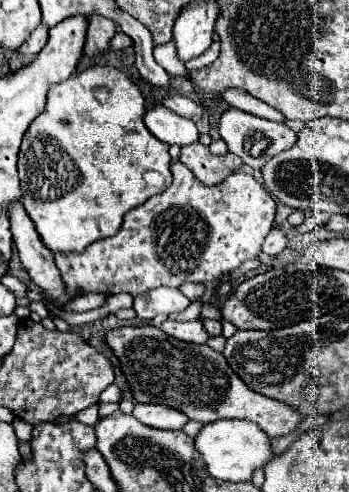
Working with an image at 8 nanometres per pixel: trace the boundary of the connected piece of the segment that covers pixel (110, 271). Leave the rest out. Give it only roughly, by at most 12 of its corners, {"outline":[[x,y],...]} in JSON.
{"outline":[[252,175],[172,185],[116,235],[54,255],[72,297],[206,283],[260,253]]}

